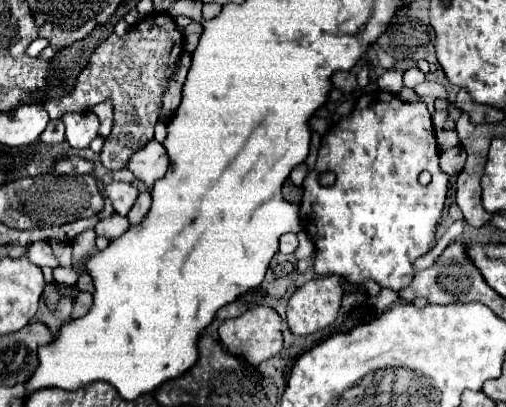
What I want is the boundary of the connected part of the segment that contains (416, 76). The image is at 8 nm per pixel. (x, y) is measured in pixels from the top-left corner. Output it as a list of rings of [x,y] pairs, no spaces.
[[[417,66],[411,68],[411,70],[407,70],[405,76],[403,76],[403,84],[405,84],[407,88],[415,88],[415,86],[419,86],[421,82],[425,82],[425,74],[423,74]]]

